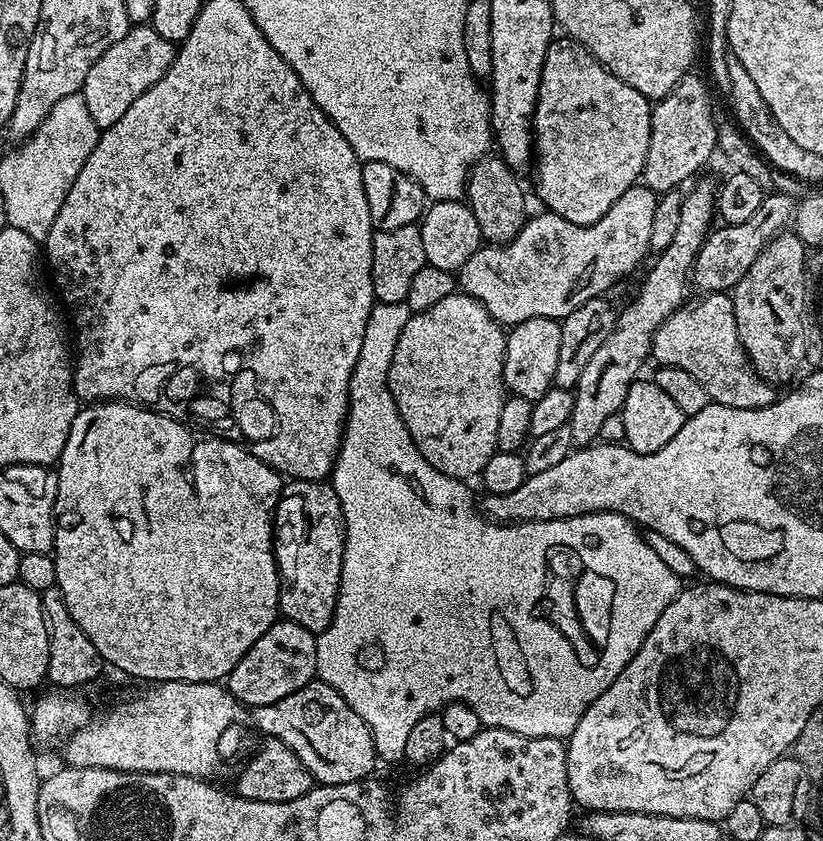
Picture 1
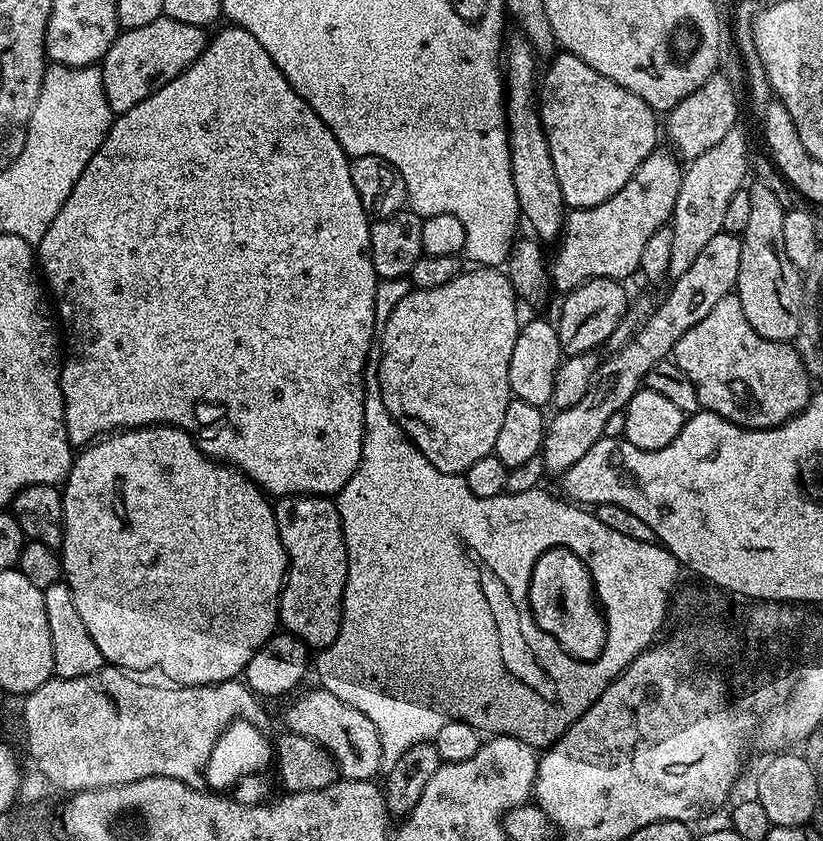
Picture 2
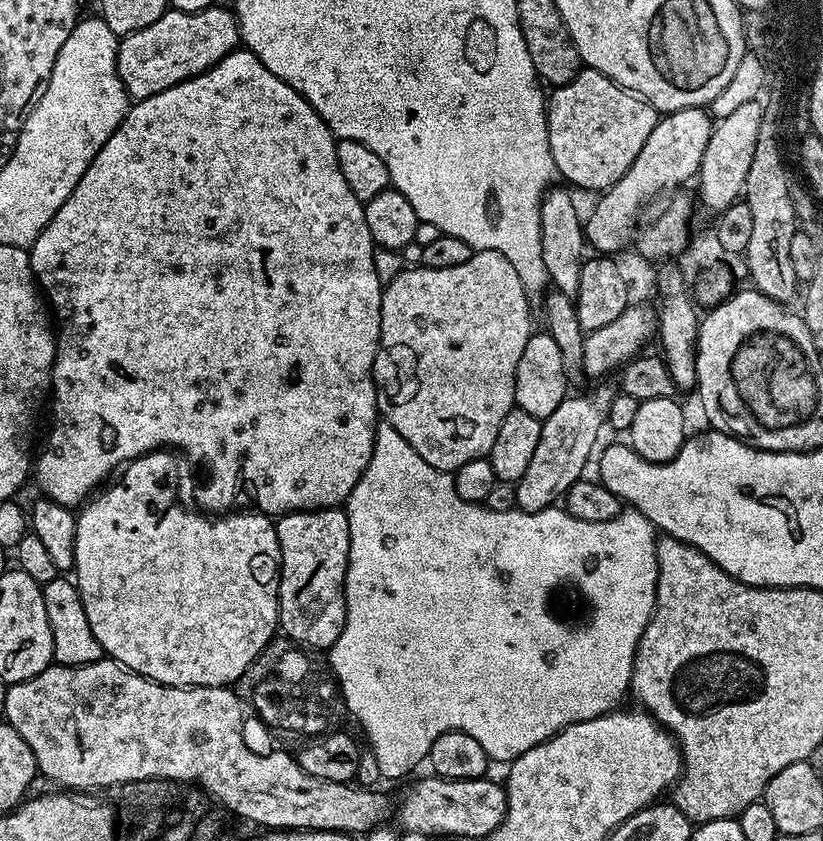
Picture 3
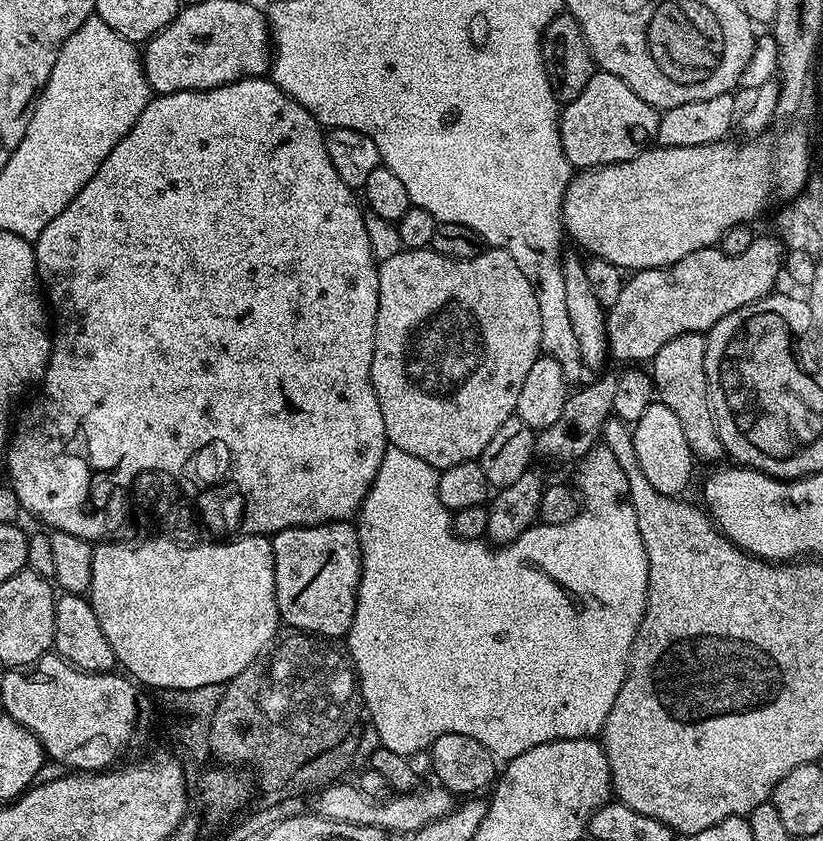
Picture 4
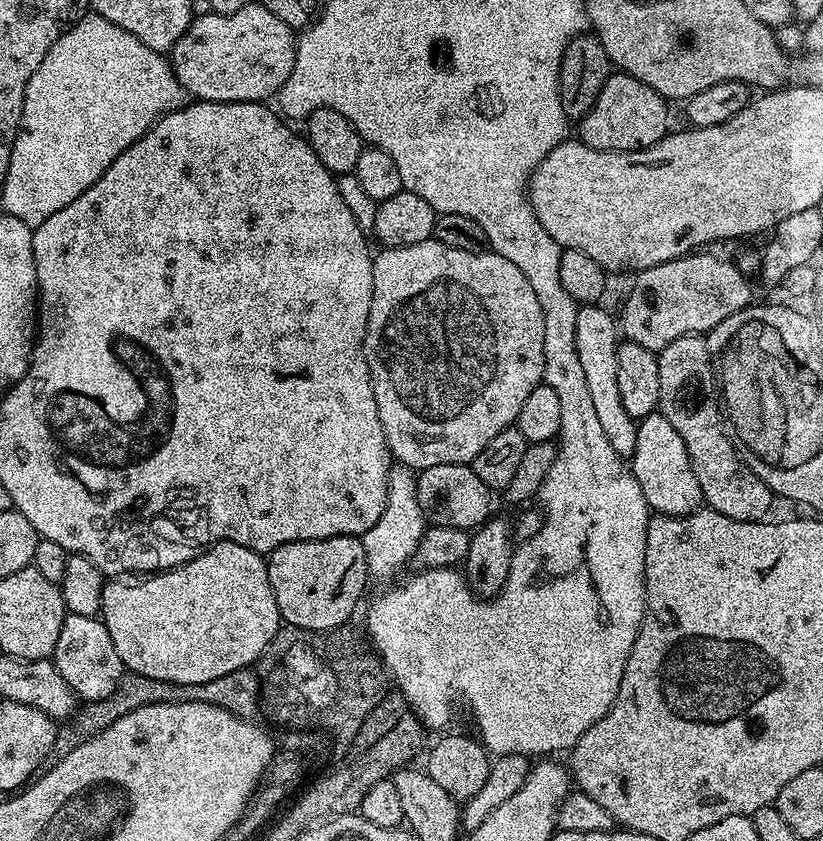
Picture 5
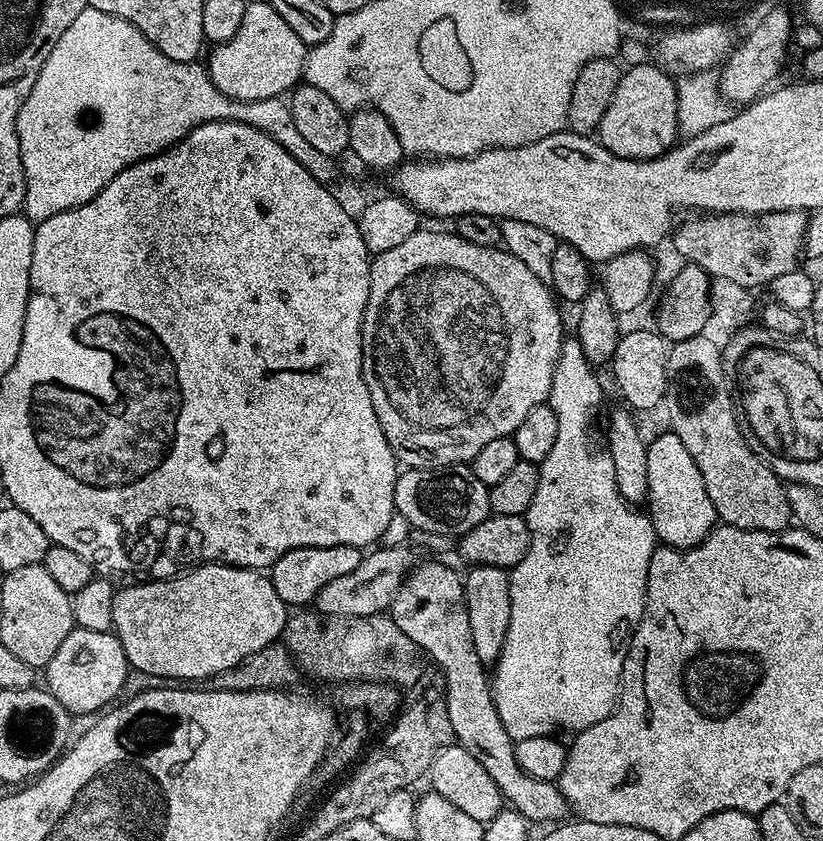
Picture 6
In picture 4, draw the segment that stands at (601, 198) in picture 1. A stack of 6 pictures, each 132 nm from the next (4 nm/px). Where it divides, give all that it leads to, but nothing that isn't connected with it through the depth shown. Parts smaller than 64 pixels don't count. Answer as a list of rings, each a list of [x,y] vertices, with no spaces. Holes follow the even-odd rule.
[[[598,70],[590,82],[586,82],[582,94],[563,105],[560,114],[562,150],[576,170],[633,160],[655,141],[660,117],[661,113],[638,98],[622,78]]]

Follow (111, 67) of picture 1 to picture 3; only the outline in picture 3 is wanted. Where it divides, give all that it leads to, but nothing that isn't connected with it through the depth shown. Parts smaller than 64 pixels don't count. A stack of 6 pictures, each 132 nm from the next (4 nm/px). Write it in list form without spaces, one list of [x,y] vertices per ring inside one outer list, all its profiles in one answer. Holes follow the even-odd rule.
[[[213,6],[197,12],[169,10],[158,22],[150,22],[150,26],[120,40],[116,59],[118,76],[133,101],[145,100],[214,67],[222,58],[237,51],[240,43],[240,25],[229,9],[227,12]]]

